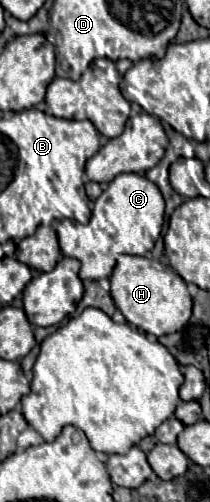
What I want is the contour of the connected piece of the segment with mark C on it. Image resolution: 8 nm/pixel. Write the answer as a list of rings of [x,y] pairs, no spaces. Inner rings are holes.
[[[119,174],[93,204],[87,224],[69,218],[53,220],[61,252],[81,262],[81,280],[109,278],[119,254],[145,256],[153,250],[165,220],[165,200],[159,188],[141,174]]]

